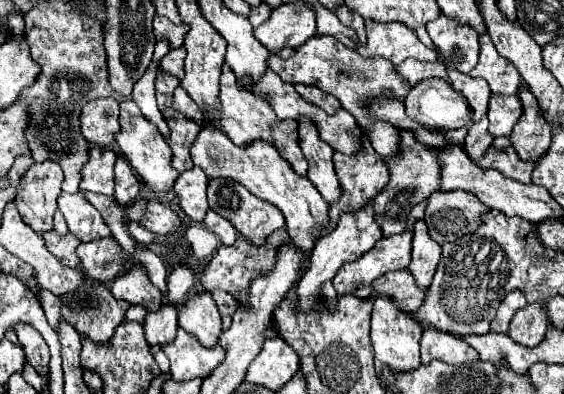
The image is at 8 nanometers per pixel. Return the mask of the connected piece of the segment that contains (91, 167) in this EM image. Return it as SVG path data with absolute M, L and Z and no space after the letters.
M93 146L89 150L89 162L83 166L83 178L79 188L113 196L115 182L113 182L113 164L117 160L117 154L109 148Z

